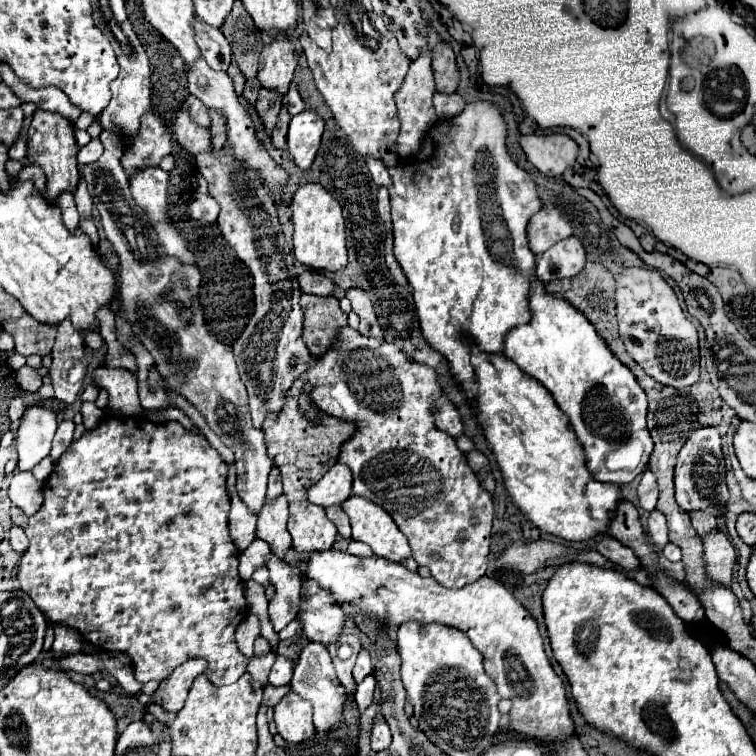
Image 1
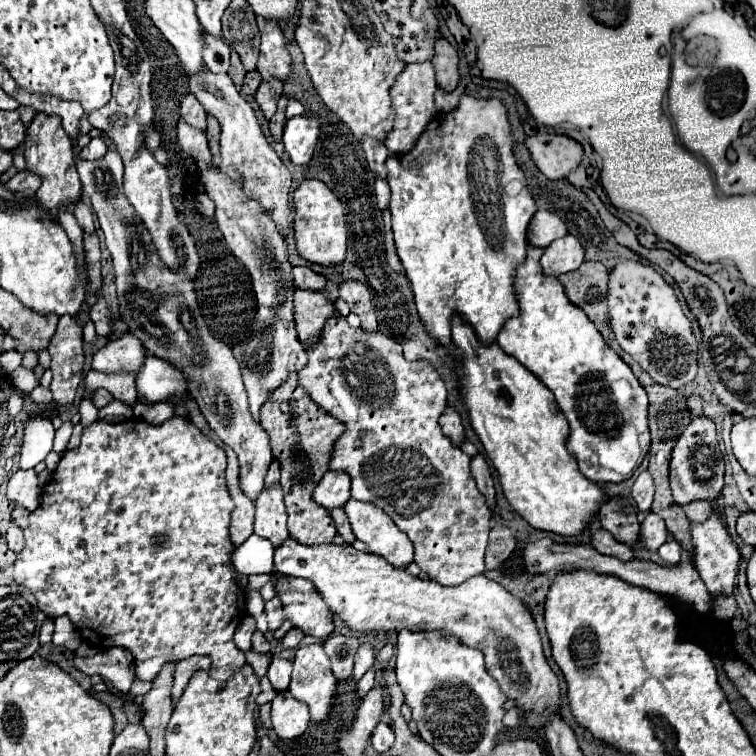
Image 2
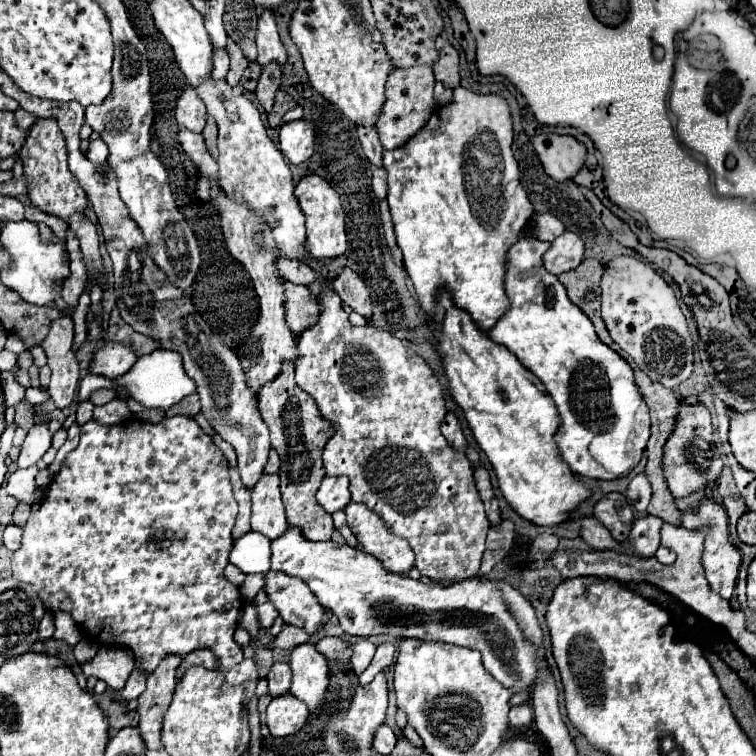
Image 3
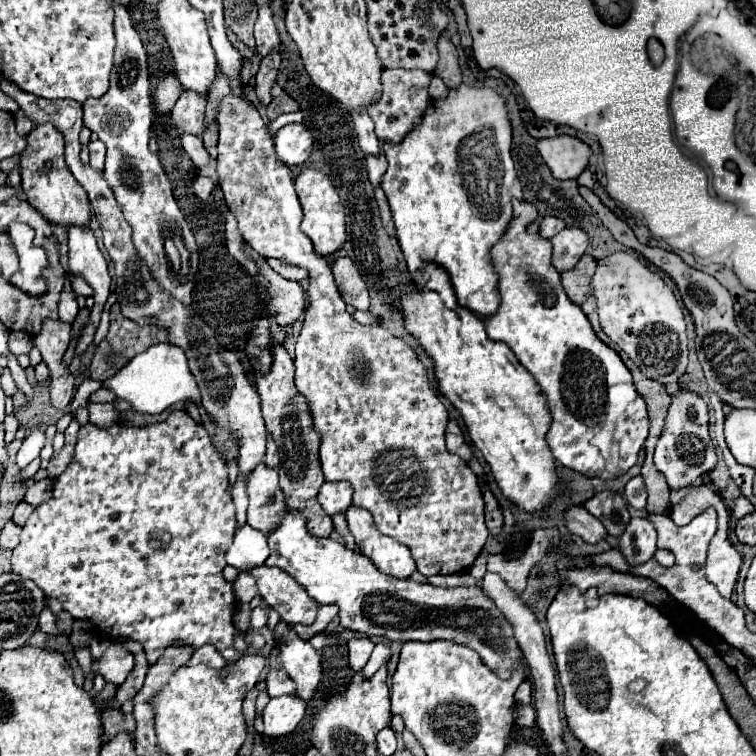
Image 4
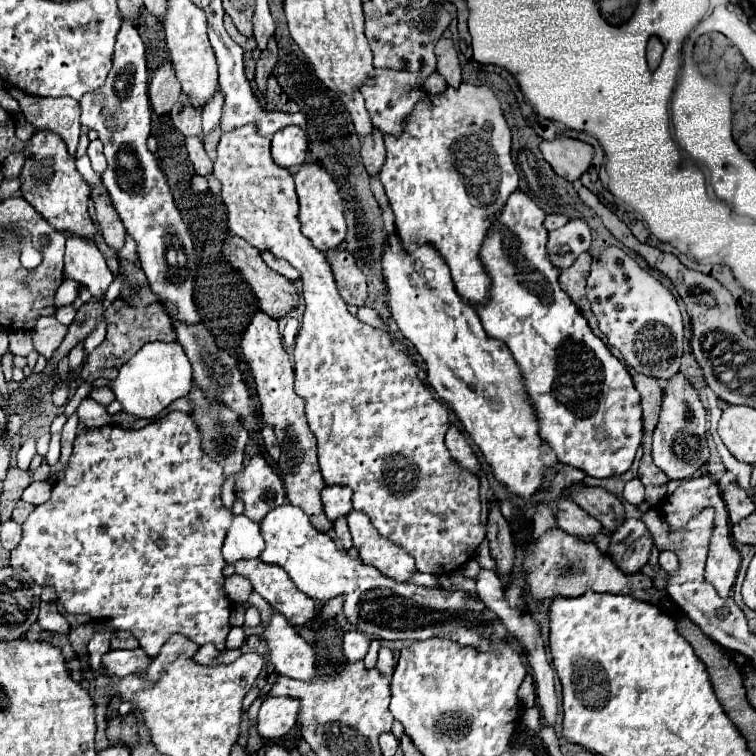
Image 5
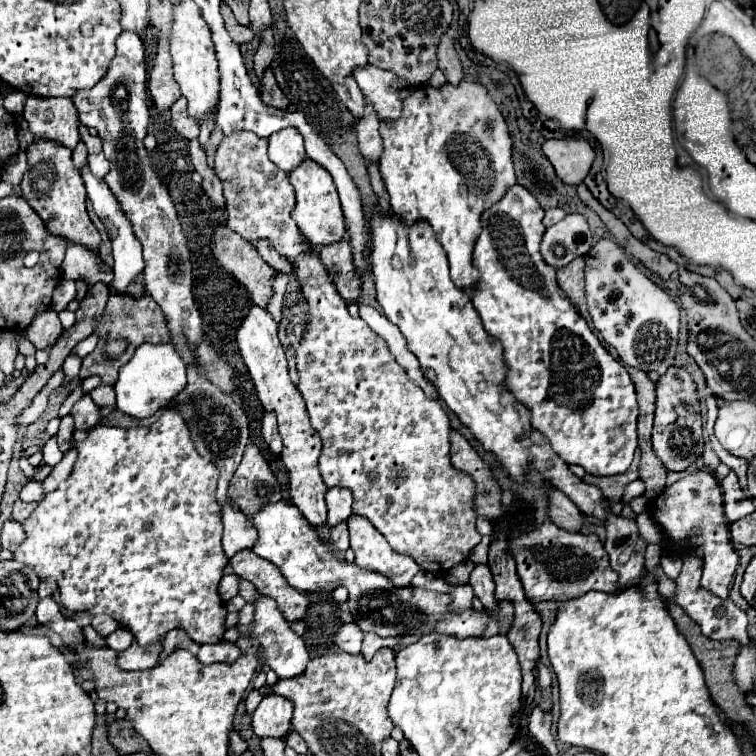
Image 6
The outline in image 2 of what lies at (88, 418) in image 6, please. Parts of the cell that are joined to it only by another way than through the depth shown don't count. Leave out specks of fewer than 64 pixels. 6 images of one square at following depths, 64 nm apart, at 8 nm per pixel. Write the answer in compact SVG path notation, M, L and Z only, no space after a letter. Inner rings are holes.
M114 400L114 402L110 402L108 406L104 406L104 408L100 408L100 412L98 412L98 418L100 420L114 420L114 422L118 422L118 420L128 420L128 418L132 418L134 414L132 414L132 408L130 406L126 406L126 404L122 404L122 402L118 402L118 400Z

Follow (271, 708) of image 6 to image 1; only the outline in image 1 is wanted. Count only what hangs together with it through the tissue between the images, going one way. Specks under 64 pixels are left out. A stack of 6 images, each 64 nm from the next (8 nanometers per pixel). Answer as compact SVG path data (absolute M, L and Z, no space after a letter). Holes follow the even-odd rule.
M294 692L284 696L274 708L274 722L278 726L278 734L288 744L300 744L316 730L312 724L312 704Z

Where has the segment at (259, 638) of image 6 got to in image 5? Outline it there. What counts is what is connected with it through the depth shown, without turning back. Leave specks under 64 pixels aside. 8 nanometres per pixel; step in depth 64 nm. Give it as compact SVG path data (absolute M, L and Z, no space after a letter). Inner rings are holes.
M276 610L262 638L268 642L270 662L278 674L306 682L314 678L316 674L314 648Z

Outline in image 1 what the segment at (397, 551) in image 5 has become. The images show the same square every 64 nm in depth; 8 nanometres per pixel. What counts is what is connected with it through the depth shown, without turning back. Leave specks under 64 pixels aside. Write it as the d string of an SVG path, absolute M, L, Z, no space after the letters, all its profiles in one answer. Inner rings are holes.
M350 496L342 502L342 510L350 518L352 540L368 544L376 556L390 562L402 562L412 554L408 538L378 504L360 496Z

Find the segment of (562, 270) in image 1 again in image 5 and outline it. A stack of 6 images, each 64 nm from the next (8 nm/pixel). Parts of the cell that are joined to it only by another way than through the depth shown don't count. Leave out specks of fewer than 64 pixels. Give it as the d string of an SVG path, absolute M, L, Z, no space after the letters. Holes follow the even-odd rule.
M570 220L566 226L552 230L548 234L548 252L552 264L560 270L570 268L574 260L590 248L590 242L590 228L582 220Z

